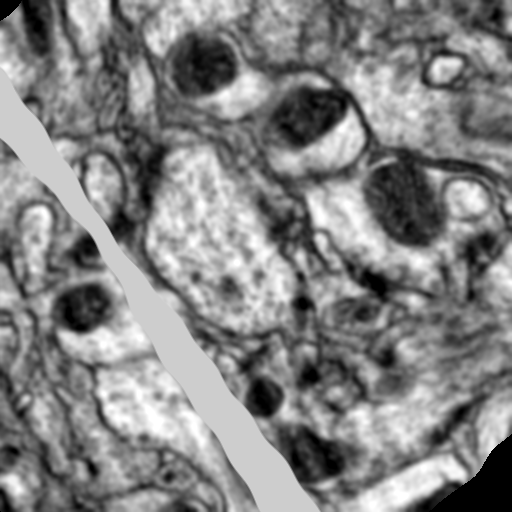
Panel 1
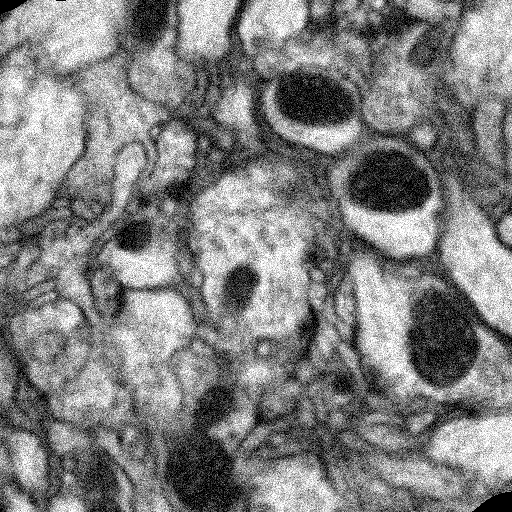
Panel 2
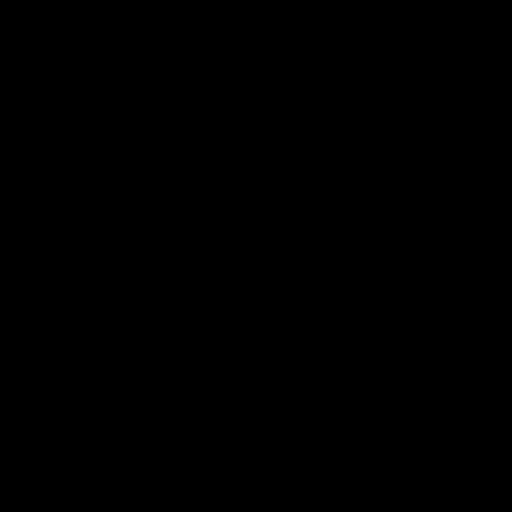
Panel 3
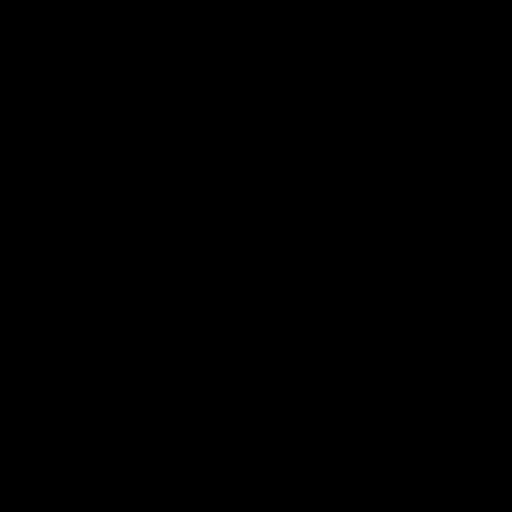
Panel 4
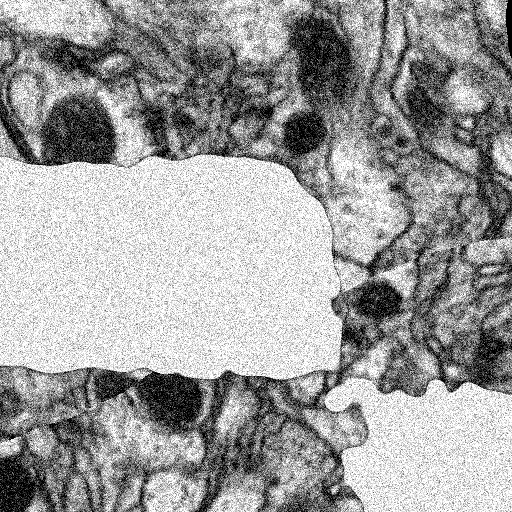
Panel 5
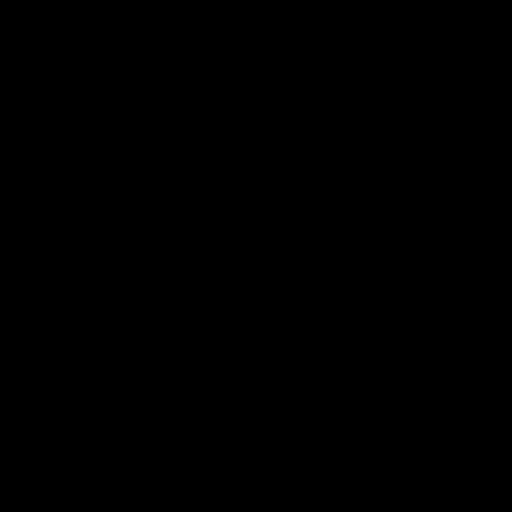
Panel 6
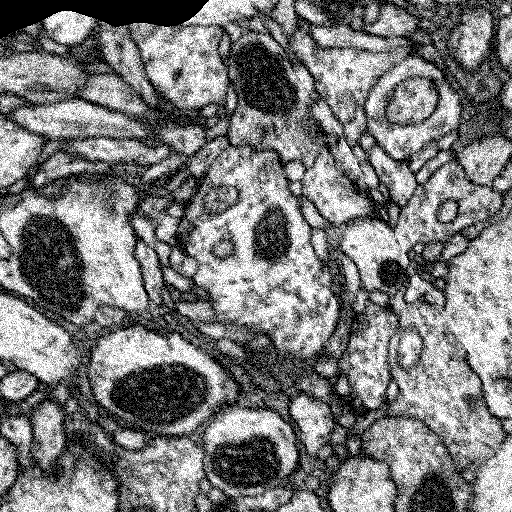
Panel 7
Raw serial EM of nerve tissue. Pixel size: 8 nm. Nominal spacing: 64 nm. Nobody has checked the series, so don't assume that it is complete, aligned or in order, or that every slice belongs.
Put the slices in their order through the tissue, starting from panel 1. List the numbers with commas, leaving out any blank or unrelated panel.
1, 5, 2, 7

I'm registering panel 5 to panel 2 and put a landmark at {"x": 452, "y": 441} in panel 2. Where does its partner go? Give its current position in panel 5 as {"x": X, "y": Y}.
{"x": 93, "y": 25}

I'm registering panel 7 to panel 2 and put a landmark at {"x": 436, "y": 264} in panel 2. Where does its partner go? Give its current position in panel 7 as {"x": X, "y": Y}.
{"x": 85, "y": 338}

